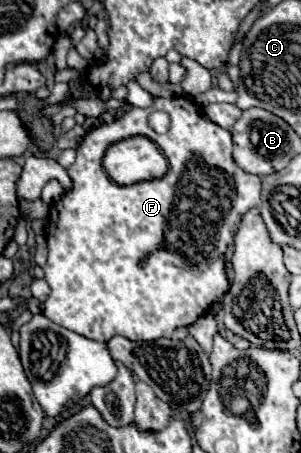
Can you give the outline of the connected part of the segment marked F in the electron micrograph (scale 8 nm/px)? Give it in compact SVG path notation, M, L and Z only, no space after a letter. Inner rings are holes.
M174 96L174 98L154 98L152 106L148 108L130 108L126 110L120 118L116 118L112 124L100 124L96 126L92 132L88 132L84 136L84 140L80 142L78 150L76 150L76 160L74 164L66 170L68 176L72 178L72 188L66 190L62 194L62 198L58 200L58 204L54 204L50 208L50 216L48 216L48 222L52 222L50 230L46 232L46 242L48 242L48 262L44 266L44 272L46 272L46 282L50 284L50 294L44 302L44 316L48 320L52 320L54 324L60 324L80 336L86 336L90 340L108 340L110 336L124 336L124 338L130 338L130 340L138 340L138 342L150 342L150 340L158 340L158 338L170 338L172 332L180 326L190 326L194 324L206 310L212 302L220 300L222 294L228 290L228 280L226 280L226 274L224 274L224 262L220 264L220 260L224 258L224 252L228 250L228 246L232 244L234 240L234 234L240 226L240 220L242 216L254 208L254 206L260 206L260 176L252 176L248 172L244 172L234 160L232 160L232 134L226 130L226 128L220 128L218 124L212 124L212 120L208 120L198 104L190 98L190 96ZM154 110L164 110L170 114L170 130L166 134L156 134L150 126L148 126L148 114L154 112ZM128 136L146 136L150 138L152 142L156 142L156 146L160 148L160 152L166 156L168 160L168 172L162 176L162 178L156 178L156 180L146 180L146 182L138 182L138 184L132 184L132 186L120 186L110 180L104 166L102 166L102 158L104 158L104 152L106 152L106 144L114 144L120 140L128 138Z

